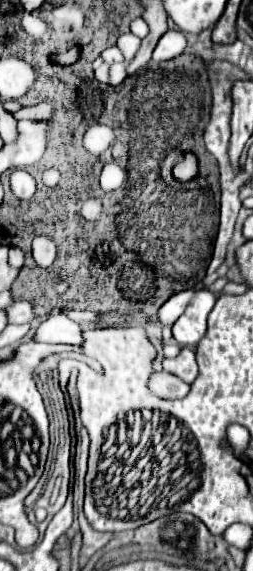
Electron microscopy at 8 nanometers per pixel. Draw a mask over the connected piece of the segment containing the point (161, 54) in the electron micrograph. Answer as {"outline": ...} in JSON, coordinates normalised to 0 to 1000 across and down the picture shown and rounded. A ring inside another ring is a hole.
{"outline":[[[664,53],[632,70],[625,70],[625,81],[601,95],[601,105],[609,109],[648,109],[648,105],[680,105],[696,102],[704,95],[727,91],[727,81],[735,81],[735,67],[711,53]]]}

